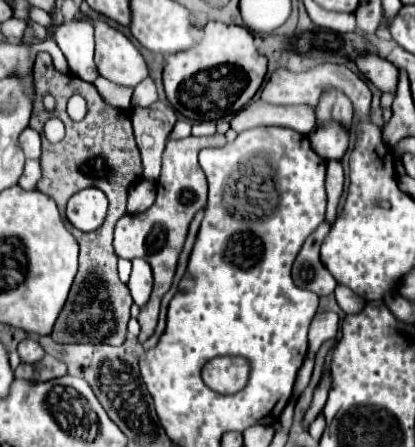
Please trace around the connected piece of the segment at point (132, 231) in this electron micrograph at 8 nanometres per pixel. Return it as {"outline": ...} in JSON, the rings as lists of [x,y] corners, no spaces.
{"outline":[[[212,134],[212,136],[204,136],[204,138],[196,138],[196,136],[188,136],[182,140],[170,140],[166,144],[164,156],[162,156],[162,172],[156,180],[156,202],[144,212],[138,214],[136,220],[134,216],[124,216],[114,230],[114,250],[120,258],[144,258],[154,272],[154,290],[150,300],[146,302],[146,306],[140,308],[138,314],[138,322],[140,322],[140,342],[144,342],[148,336],[152,336],[156,322],[158,322],[158,308],[160,308],[160,300],[162,296],[170,290],[172,286],[172,278],[174,278],[174,270],[176,270],[176,262],[178,262],[178,254],[182,250],[182,244],[186,240],[186,232],[188,232],[188,224],[194,218],[194,214],[198,210],[202,210],[206,206],[206,176],[198,164],[198,152],[206,146],[224,146],[226,144],[226,136],[224,134]]]}

